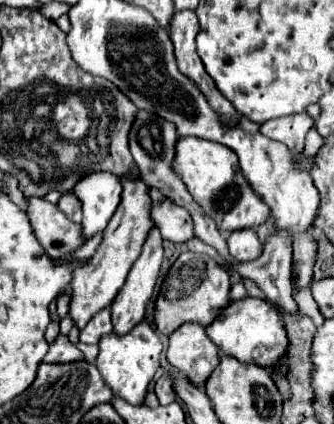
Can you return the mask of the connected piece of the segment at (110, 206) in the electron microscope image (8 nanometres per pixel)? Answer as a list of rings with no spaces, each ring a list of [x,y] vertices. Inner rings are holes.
[[[109,173],[89,175],[89,179],[81,179],[73,193],[83,203],[83,233],[89,239],[97,231],[105,229],[111,215],[115,213],[121,201],[121,183],[113,179]]]

